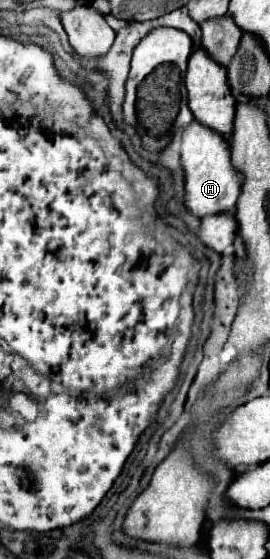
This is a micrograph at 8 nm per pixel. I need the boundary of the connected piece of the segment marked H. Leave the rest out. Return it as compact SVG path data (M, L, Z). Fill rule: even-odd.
M191 120L183 128L181 162L185 168L185 204L195 216L203 218L209 214L225 212L237 204L243 176L235 172L235 166L231 164L231 142L225 136L219 136L219 132L199 124L197 120Z

